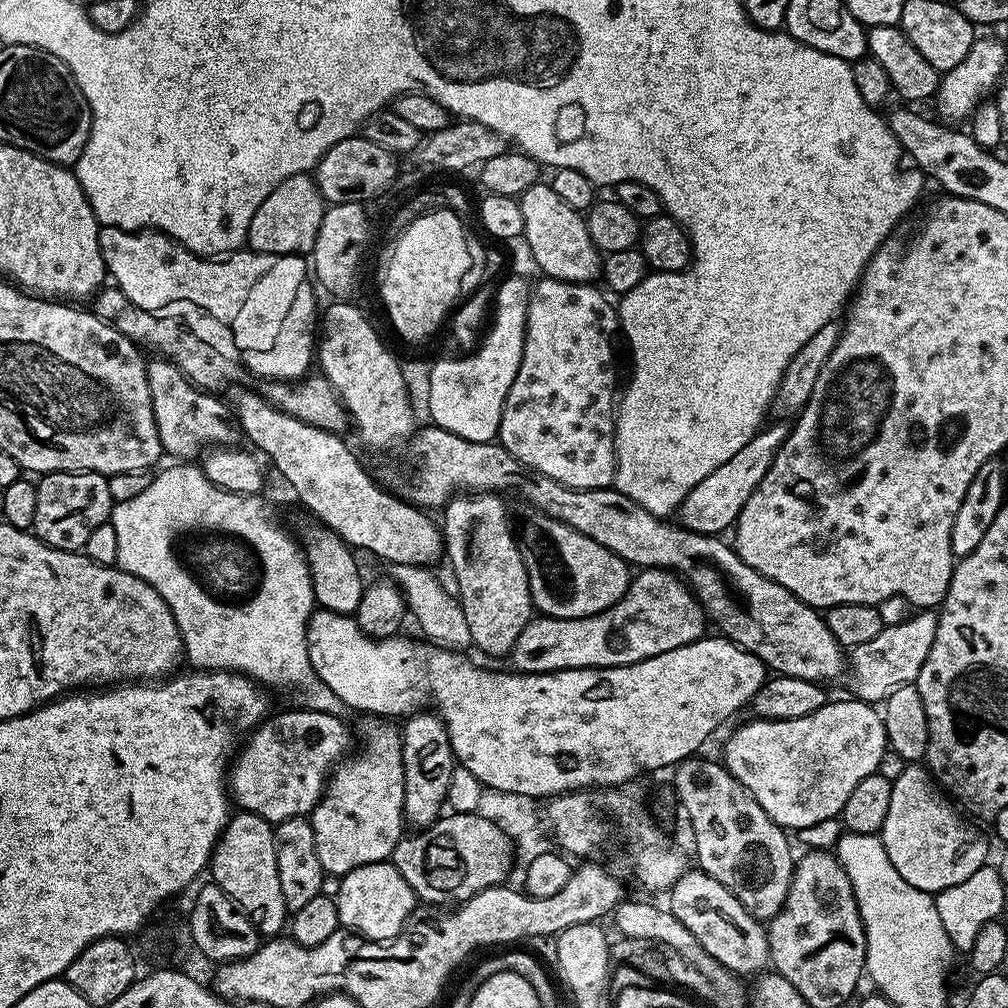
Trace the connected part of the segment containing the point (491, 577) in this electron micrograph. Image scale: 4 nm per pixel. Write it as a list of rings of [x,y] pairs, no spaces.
[[[491,492],[457,494],[442,509],[442,531],[446,560],[452,563],[456,584],[460,587],[458,599],[466,614],[466,626],[470,626],[470,638],[475,647],[480,647],[488,656],[507,657],[518,642],[522,630],[534,619],[534,605],[526,566],[522,562],[520,548],[516,544],[513,525],[508,524],[508,512],[499,495]]]

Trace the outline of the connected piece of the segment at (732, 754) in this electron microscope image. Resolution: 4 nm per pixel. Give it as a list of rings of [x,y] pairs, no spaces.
[[[833,699],[814,710],[814,714],[793,720],[749,719],[749,724],[742,725],[724,744],[722,763],[729,774],[756,799],[766,814],[770,814],[772,821],[785,830],[812,828],[835,816],[837,819],[854,786],[858,786],[862,778],[873,775],[878,762],[882,762],[882,754],[888,748],[883,715],[877,709],[875,712],[871,703],[847,699]]]

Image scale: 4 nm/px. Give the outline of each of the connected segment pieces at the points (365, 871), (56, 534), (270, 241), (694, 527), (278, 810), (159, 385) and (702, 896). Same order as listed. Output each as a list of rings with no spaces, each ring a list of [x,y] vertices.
[[[391,862],[358,866],[341,876],[340,880],[341,890],[338,891],[335,901],[341,925],[366,940],[394,940],[409,923],[408,915],[418,908],[418,901],[406,878],[402,878],[400,871]]]
[[[46,472],[39,477],[36,484],[38,502],[34,509],[34,522],[31,531],[43,544],[51,548],[66,550],[67,552],[80,552],[90,539],[90,533],[98,530],[98,526],[109,523],[114,501],[110,494],[108,477],[99,476],[97,472]]]
[[[311,175],[291,176],[286,178],[258,206],[254,218],[250,218],[247,247],[254,252],[265,252],[276,256],[298,256],[311,253],[318,238],[318,226],[326,211],[324,195]]]
[[[769,423],[761,427],[756,435],[750,438],[750,442],[746,442],[746,446],[742,446],[738,454],[734,454],[734,458],[722,462],[722,466],[718,466],[714,474],[698,482],[698,486],[694,486],[690,494],[686,494],[678,509],[678,520],[683,527],[689,528],[691,532],[700,532],[704,536],[715,536],[724,534],[727,528],[729,531],[735,525],[740,511],[746,506],[746,502],[750,502],[750,494],[754,494],[762,478],[766,478],[766,470],[770,470],[777,450],[789,434],[790,428],[787,423],[776,423],[780,424]]]
[[[300,708],[297,712],[269,715],[247,737],[246,747],[235,757],[227,773],[226,784],[230,789],[231,799],[237,809],[258,814],[273,826],[287,820],[307,817],[316,809],[316,803],[324,794],[332,769],[344,759],[349,751],[347,748],[348,728],[332,712],[311,712],[308,708]]]
[[[163,358],[149,359],[146,364],[146,378],[150,386],[154,422],[169,457],[196,458],[209,446],[232,446],[237,443],[238,428],[229,419],[229,405],[225,401],[224,405],[219,395],[197,388],[178,365]]]
[[[688,870],[672,885],[670,895],[672,895],[670,911],[678,918],[678,922],[682,922],[682,926],[686,926],[686,930],[690,930],[690,934],[694,934],[694,938],[698,938],[706,954],[715,958],[723,968],[729,968],[737,977],[745,978],[744,976],[752,975],[755,977],[769,967],[768,933],[765,925],[754,919],[746,910],[746,906],[742,906],[742,902],[738,902],[738,898],[734,898],[734,894],[726,890],[726,886],[722,886],[722,882],[710,878],[710,874],[705,872]]]

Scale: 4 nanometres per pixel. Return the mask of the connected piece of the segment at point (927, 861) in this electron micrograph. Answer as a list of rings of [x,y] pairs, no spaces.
[[[912,762],[904,767],[902,774],[892,781],[890,794],[890,811],[886,814],[886,822],[882,829],[882,839],[886,846],[886,854],[890,854],[890,862],[894,862],[894,870],[923,892],[933,894],[946,890],[950,886],[958,886],[958,882],[966,882],[974,870],[985,867],[988,856],[988,840],[972,824],[963,820],[959,811],[955,812],[953,801],[942,791],[931,771],[919,763]]]

